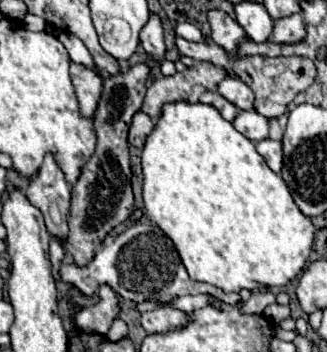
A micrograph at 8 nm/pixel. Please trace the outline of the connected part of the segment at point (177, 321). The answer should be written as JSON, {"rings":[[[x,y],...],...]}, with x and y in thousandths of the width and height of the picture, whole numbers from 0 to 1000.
{"rings":[[[489,872],[471,884],[434,889],[428,918],[446,935],[446,946],[508,946],[520,935],[563,929],[575,918],[575,895],[526,872]]]}

